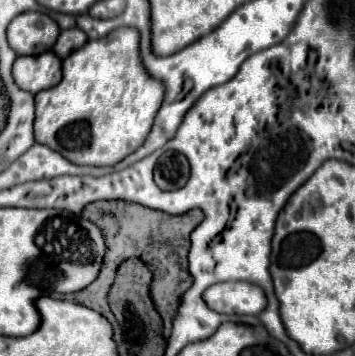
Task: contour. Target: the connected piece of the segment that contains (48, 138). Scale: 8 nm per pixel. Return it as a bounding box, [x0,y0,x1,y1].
[34,28,164,166]

